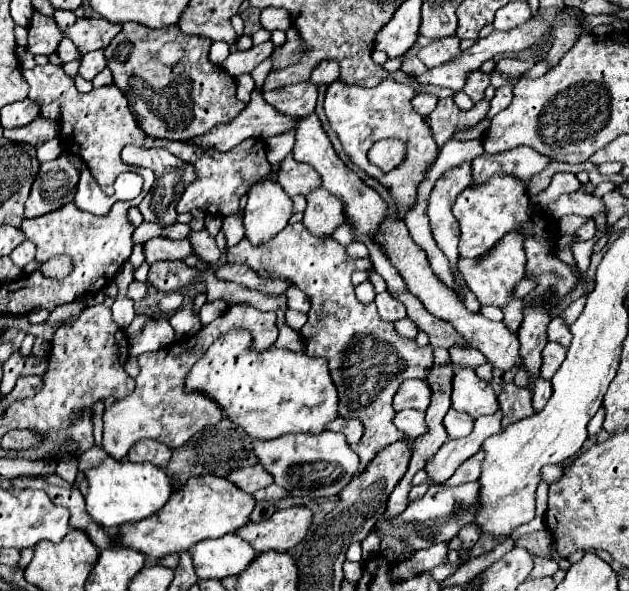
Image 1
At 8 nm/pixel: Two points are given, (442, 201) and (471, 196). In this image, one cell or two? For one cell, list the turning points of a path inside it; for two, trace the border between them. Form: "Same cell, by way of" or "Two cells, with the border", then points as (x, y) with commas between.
Two cells, with the border (459, 256), (459, 223), (454, 217), (452, 205), (456, 197), (472, 184)

